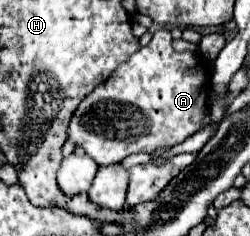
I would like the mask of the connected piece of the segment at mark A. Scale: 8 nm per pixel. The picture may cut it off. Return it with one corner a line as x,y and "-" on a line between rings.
160,28
154,32
148,46
140,48
134,58
120,64
106,82
96,86
76,108
72,114
72,120
68,124
68,140
74,146
84,148
84,152
98,164
98,166
110,166
120,162
122,158
146,152
152,154
154,150
162,146
176,146
184,142
188,136
198,132
202,128
200,120
208,108
208,94
211,94
211,72
208,65
202,64
202,60
196,54
190,52
176,52
172,48
170,32
166,28

